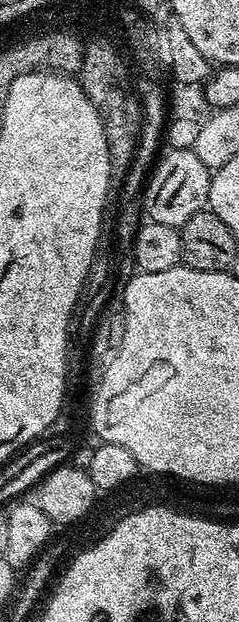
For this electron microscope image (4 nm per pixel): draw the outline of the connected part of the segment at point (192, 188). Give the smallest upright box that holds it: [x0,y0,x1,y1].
[144,150,212,227]

